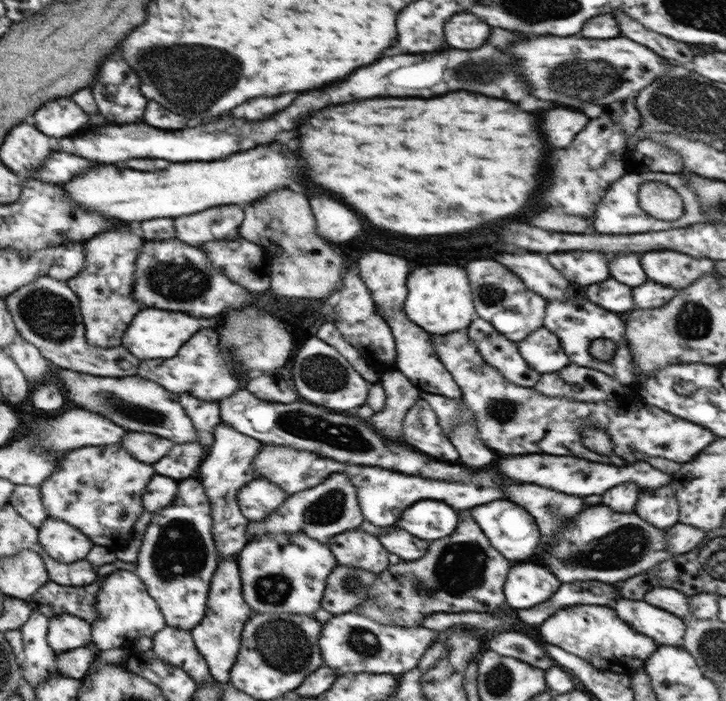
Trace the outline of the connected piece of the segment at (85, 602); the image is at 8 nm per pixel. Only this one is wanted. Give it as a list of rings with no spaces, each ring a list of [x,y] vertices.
[[[116,559],[110,564],[97,567],[98,578],[92,584],[62,586],[49,580],[27,600],[32,605],[32,612],[44,613],[49,618],[60,614],[72,614],[72,616],[82,618],[92,626],[98,620],[96,594],[100,592],[102,584],[104,584],[104,578],[120,570],[135,572],[136,568],[137,562],[128,563]]]

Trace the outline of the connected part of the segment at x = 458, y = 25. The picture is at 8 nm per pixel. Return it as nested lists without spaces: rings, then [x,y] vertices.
[[[456,14],[446,22],[444,36],[446,36],[446,42],[454,48],[474,50],[474,48],[480,48],[488,40],[490,26],[478,20],[476,16]]]

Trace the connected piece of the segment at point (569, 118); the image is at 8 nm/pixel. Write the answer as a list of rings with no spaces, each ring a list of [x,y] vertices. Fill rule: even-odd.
[[[554,108],[542,114],[542,132],[552,146],[566,148],[572,144],[572,138],[584,128],[589,121],[582,112],[572,112],[566,108]]]

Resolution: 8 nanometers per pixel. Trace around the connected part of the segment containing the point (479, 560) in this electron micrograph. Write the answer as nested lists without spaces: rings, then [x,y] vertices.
[[[460,516],[460,524],[454,534],[434,540],[430,544],[426,554],[418,560],[402,560],[395,565],[389,565],[385,571],[378,573],[378,580],[372,588],[368,588],[369,598],[358,604],[355,612],[362,613],[366,617],[384,624],[385,626],[418,626],[418,622],[424,616],[437,612],[457,613],[462,610],[493,613],[494,610],[506,610],[506,598],[504,598],[504,580],[510,572],[510,560],[506,559],[498,549],[494,548],[483,530],[478,528],[474,518]]]

